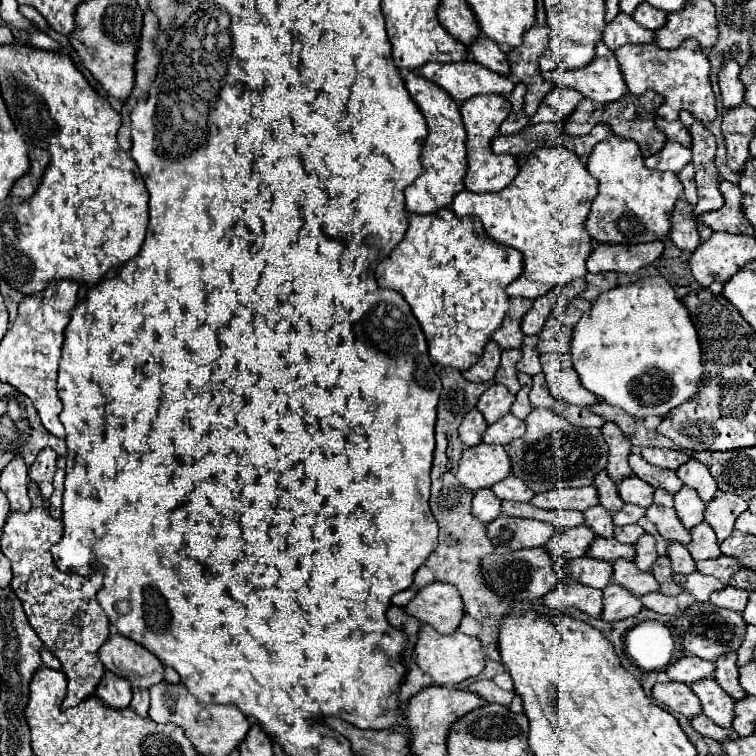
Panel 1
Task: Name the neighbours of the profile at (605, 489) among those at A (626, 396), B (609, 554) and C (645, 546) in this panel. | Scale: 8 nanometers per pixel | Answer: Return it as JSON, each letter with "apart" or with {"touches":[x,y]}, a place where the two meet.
{"A":"apart","B":"apart","C":"apart"}

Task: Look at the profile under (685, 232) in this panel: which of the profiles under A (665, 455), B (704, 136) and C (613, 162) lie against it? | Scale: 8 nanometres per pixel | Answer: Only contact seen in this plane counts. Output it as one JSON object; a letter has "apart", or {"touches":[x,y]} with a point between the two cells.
{"A":"apart","B":{"touches":[691,204]},"C":{"touches":[670,215]}}

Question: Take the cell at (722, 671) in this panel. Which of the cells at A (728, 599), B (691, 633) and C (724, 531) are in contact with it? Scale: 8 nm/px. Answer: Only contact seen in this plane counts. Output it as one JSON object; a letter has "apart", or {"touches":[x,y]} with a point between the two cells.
{"A":"apart","B":{"touches":[724,653]},"C":"apart"}

